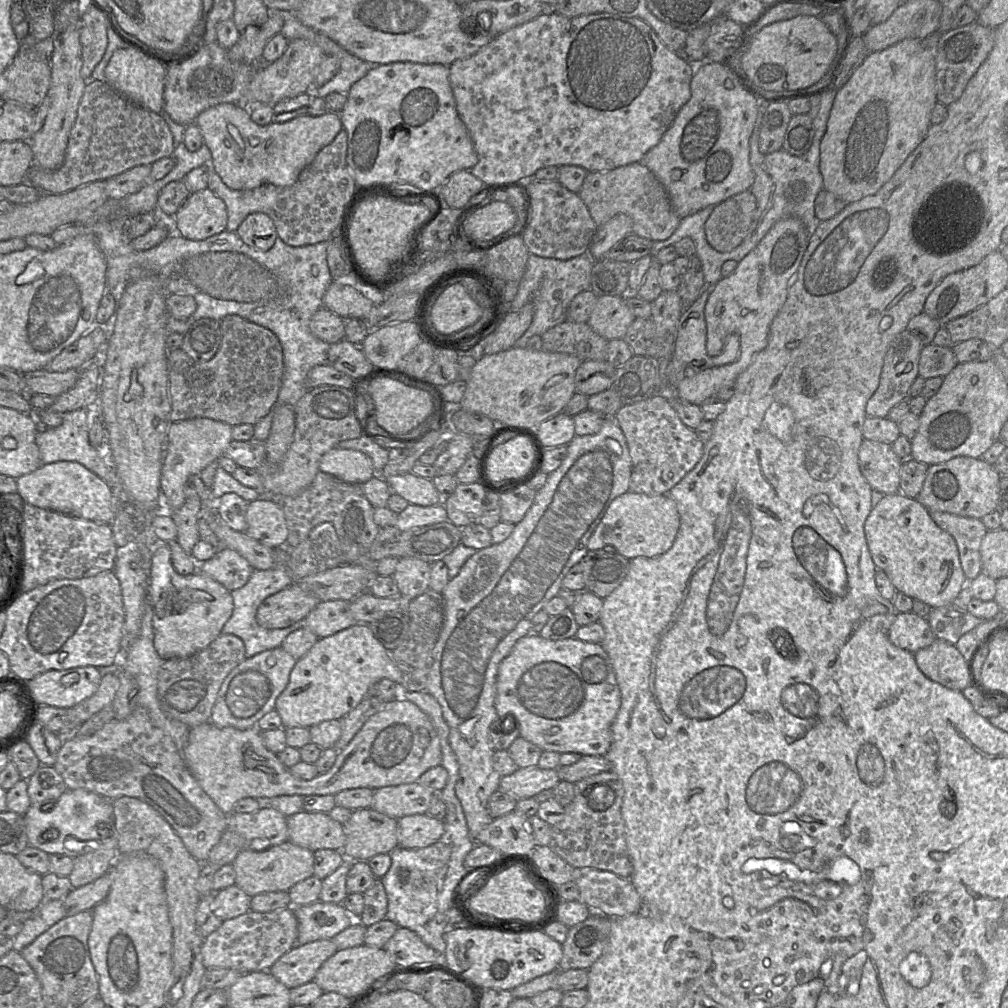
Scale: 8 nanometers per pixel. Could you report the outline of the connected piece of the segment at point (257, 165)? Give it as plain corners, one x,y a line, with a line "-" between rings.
233,103
206,109
195,123
202,132
203,143
211,151
211,165
215,172
234,190
249,190
265,184
294,185
302,171
343,129
339,114
331,113
319,117
298,116
289,122
259,126
252,121
249,108

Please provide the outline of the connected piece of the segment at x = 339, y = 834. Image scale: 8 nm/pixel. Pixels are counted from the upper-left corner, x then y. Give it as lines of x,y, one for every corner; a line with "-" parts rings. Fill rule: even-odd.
301,811
287,817
289,841
313,852
320,849
342,851
345,845
343,825
328,813

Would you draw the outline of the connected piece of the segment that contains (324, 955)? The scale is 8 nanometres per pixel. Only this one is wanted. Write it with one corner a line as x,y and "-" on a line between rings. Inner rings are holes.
332,939
295,945
281,956
269,972
289,989
313,981
317,971
338,951

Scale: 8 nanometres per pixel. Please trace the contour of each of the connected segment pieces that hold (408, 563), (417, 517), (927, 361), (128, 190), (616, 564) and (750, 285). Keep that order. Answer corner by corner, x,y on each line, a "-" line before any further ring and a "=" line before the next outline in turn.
413,557
399,558
393,578
402,596
414,599
430,589
431,564
=
442,503
432,506
409,504
398,514
396,527
402,531
448,521
445,506
=
928,344
919,358
919,375
924,379
945,377
958,364
952,346
=
151,165
135,166
106,180
106,193
110,199
122,199
138,192
149,183
=
612,546
588,550
579,563
583,568
586,590
601,599
610,595
623,582
629,570
629,559
=
791,217
779,220
757,246
738,262
732,274
721,278
711,287
704,309
707,355
710,357
719,356
723,351
726,337
732,333
739,336
740,352
738,357
731,363
702,370
694,368
694,372
686,376
670,393
670,396
674,395
683,401
700,406
706,399
716,397
717,391
725,383
735,381
738,375
751,364
754,356
767,346
770,324
787,299
790,283
806,251
809,237
810,232
799,219

